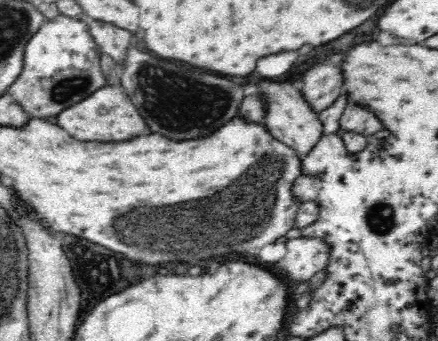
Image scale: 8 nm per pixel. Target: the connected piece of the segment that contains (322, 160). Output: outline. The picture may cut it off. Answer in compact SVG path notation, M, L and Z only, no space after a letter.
M337 131L332 134L323 135L318 145L315 146L314 152L308 155L299 154L302 160L304 169L302 172L316 172L324 170L325 167L331 167L348 155L349 151L346 147L343 137L337 134Z

